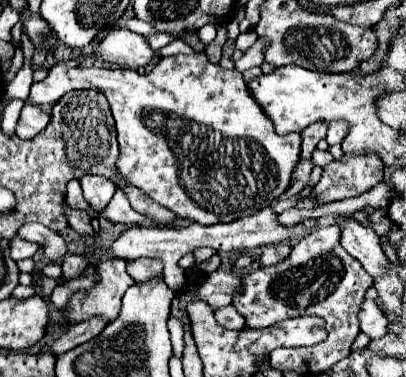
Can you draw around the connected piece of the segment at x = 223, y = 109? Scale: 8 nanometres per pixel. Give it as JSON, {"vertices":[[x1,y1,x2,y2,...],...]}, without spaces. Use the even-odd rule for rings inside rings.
{"vertices":[[204,53,198,57,184,54,162,57,152,71,144,75,126,67,86,69,56,63,44,81,32,83,28,101,32,105,56,103,72,89,96,89,108,97,120,143,120,159,116,161,118,171,128,183,140,187,178,217,204,225,230,223,232,219,254,215,262,207,268,207,290,185,292,169,300,157,300,133,278,135,274,123,248,91,242,73,236,69,226,71,210,63]]}

